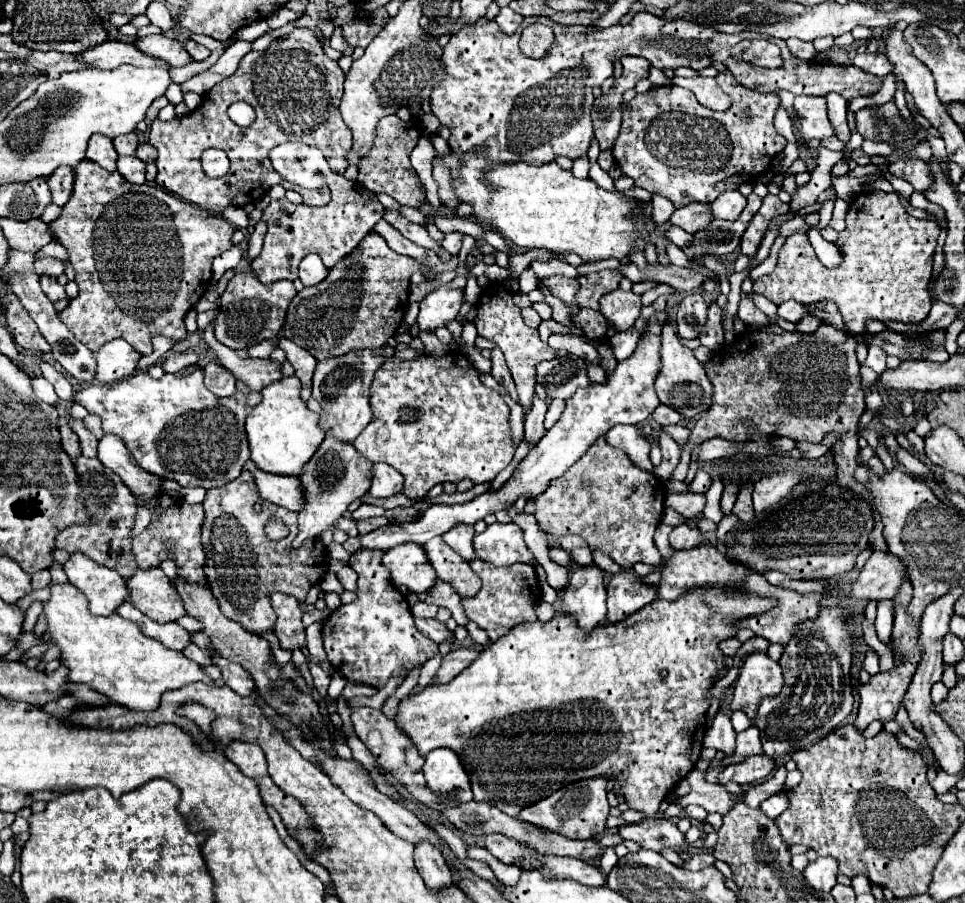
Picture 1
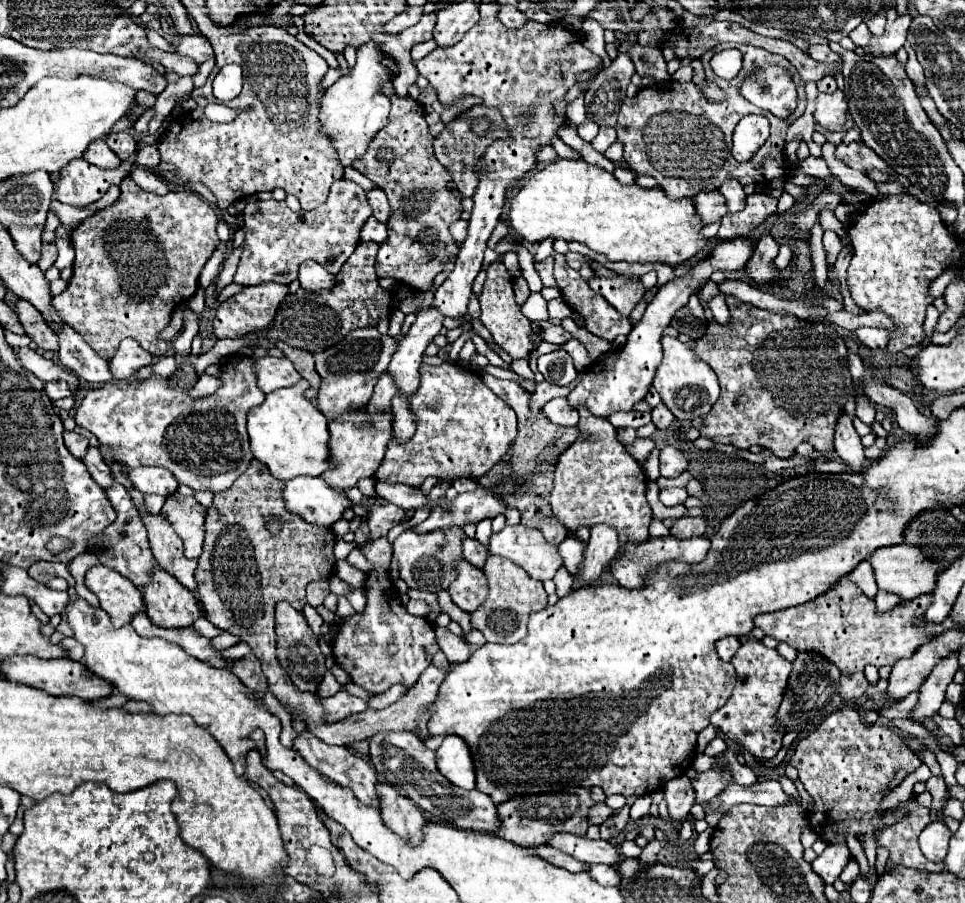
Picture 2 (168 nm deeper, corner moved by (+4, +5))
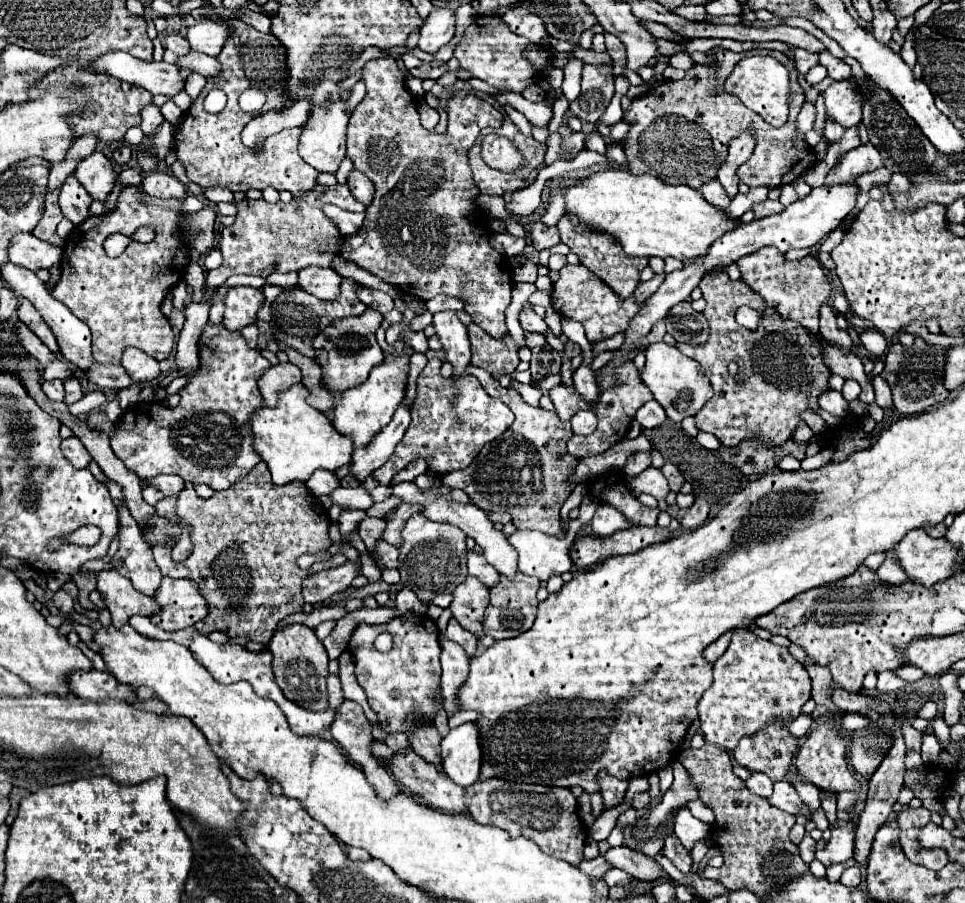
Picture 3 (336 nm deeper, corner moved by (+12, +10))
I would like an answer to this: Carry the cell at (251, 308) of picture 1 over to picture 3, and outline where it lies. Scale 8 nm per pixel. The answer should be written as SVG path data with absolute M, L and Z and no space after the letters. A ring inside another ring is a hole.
M235 286L227 290L225 296L225 316L223 326L227 330L243 330L257 322L257 312L263 306L265 296L261 290L251 286Z

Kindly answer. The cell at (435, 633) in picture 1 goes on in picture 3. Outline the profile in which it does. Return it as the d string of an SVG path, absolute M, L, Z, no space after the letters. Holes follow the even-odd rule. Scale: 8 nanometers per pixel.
M441 636L441 650L443 650L441 652L441 666L443 666L441 692L445 698L443 710L451 718L455 712L461 710L461 706L457 704L457 692L469 676L469 658L459 644L449 642L443 636Z

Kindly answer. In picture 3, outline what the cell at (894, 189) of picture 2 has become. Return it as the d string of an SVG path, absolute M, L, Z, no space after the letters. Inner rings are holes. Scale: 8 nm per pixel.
M863 144L855 150L849 150L843 162L825 178L825 184L843 184L859 178L865 172L873 172L883 166L883 158L873 144Z

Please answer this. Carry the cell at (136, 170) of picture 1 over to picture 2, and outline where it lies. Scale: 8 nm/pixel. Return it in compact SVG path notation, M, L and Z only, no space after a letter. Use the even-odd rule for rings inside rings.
M137 163L131 165L129 177L131 177L141 189L151 191L151 193L155 193L155 195L165 195L165 193L169 191L169 185L167 185L161 177L157 177L155 173L151 173L149 169L145 169L145 167L137 165Z

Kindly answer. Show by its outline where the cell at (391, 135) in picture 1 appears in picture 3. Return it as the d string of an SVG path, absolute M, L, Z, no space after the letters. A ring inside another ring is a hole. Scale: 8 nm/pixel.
M385 56L369 60L363 68L363 82L367 84L367 96L349 118L347 158L351 158L355 168L375 184L375 196L365 208L363 226L357 234L345 236L339 254L369 270L383 282L399 286L403 294L423 302L441 294L441 290L457 290L455 296L465 302L463 310L473 318L473 322L493 338L503 338L507 334L505 310L511 302L511 266L503 254L493 250L489 244L489 216L475 204L475 198L481 192L473 182L473 172L467 160L467 152L479 132L497 130L501 126L501 112L475 94L459 90L447 100L447 130L445 134L437 134L421 126L417 102L405 88L405 76L395 58Z

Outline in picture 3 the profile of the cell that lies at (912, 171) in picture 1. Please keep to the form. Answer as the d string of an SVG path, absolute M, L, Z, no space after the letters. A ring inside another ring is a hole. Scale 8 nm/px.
M827 118L827 122L825 122L825 130L823 130L827 142L837 142L837 140L841 140L843 132L845 132L845 128L843 128L841 124L837 124L835 120Z

